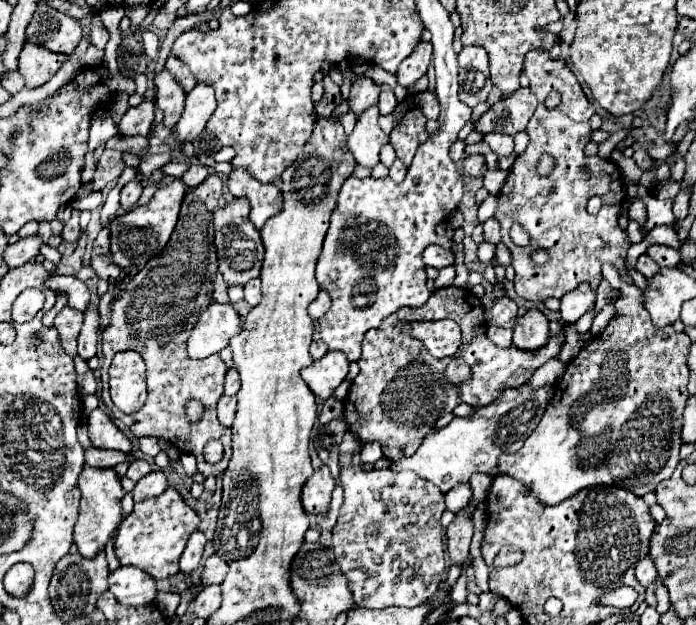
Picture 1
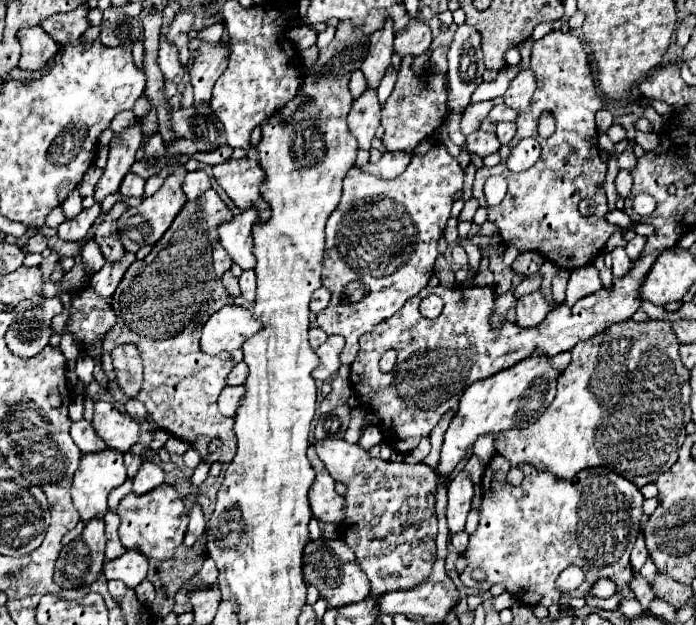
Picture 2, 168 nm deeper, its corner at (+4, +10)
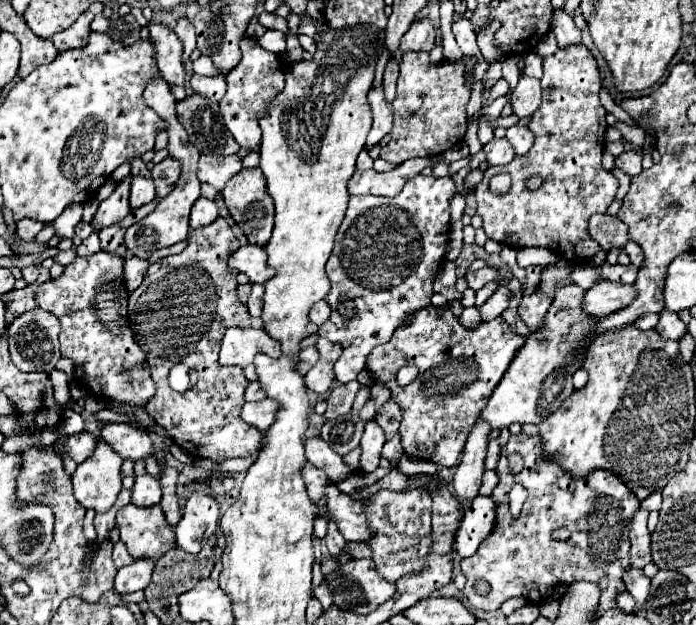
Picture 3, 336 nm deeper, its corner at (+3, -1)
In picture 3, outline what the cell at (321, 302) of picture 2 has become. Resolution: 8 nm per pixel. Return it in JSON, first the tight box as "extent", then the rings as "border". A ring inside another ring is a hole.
{"extent":[309,301,331,325],"border":[[[319,301],[311,313],[309,313],[309,319],[315,323],[315,325],[323,325],[327,319],[329,319],[329,313],[331,313],[331,307],[327,301]]]}

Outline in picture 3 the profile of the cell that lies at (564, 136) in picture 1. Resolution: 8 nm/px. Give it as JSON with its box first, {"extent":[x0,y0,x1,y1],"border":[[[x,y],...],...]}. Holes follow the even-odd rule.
{"extent":[475,45,619,267],"border":[[[569,45],[543,57],[541,87],[543,103],[527,125],[535,135],[535,143],[525,157],[515,155],[509,165],[485,171],[483,181],[475,189],[477,215],[483,219],[489,239],[513,249],[545,247],[557,253],[559,259],[569,261],[571,267],[583,267],[601,249],[587,233],[587,219],[595,213],[605,213],[615,201],[619,187],[615,175],[601,167],[607,111],[599,103],[601,75],[595,57],[585,45]],[[497,173],[509,173],[513,179],[505,195],[495,195],[489,189],[489,179]],[[535,175],[543,179],[543,185],[531,191],[525,187],[525,181]]]}

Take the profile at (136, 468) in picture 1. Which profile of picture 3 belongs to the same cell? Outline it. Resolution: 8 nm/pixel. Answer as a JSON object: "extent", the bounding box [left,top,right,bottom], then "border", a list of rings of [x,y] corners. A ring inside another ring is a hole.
{"extent":[121,461,135,489],"border":[[[123,461],[121,467],[121,477],[123,477],[123,487],[131,489],[135,483],[135,471],[133,471],[133,461]]]}

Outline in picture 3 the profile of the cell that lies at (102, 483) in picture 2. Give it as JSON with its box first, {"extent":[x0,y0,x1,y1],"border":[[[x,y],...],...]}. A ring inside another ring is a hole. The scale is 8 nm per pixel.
{"extent":[73,439,123,513],"border":[[[99,439],[97,451],[95,451],[85,463],[77,465],[77,469],[75,469],[75,473],[73,473],[73,491],[75,491],[75,499],[77,499],[85,509],[93,509],[95,513],[105,513],[105,511],[109,511],[109,509],[113,507],[115,499],[117,499],[117,493],[123,489],[123,487],[121,487],[121,463],[123,463],[121,455],[117,455],[107,443],[101,443],[101,439]]]}

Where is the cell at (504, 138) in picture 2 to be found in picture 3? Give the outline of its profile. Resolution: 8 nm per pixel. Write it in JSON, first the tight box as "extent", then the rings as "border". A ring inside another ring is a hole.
{"extent":[505,127,533,155],"border":[[[509,127],[505,139],[515,149],[517,155],[525,155],[533,145],[533,133],[527,131],[527,127]]]}

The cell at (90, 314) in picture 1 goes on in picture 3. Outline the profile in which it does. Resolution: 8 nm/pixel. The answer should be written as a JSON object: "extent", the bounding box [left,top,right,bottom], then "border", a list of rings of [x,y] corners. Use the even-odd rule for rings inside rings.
{"extent":[123,257,149,293],"border":[[[127,257],[125,263],[123,263],[123,283],[125,283],[125,289],[131,293],[135,291],[139,285],[141,285],[141,279],[147,271],[149,263],[145,259],[139,259],[139,257]]]}

